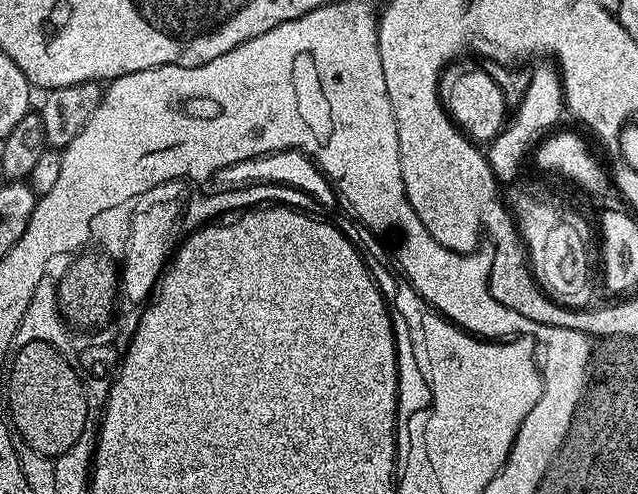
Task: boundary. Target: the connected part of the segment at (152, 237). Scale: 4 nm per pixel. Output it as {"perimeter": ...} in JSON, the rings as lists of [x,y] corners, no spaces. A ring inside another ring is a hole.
{"perimeter":[[[180,180],[149,188],[149,192],[134,199],[135,215],[131,218],[127,251],[124,249],[121,254],[119,290],[122,297],[124,294],[131,302],[146,303],[152,297],[173,251],[180,245],[181,240],[187,237],[185,228],[191,231],[198,230],[195,222],[202,226],[199,218],[210,219],[214,215],[214,204],[199,190],[202,189],[196,188],[186,180]],[[167,218],[171,220],[167,222]]]}

